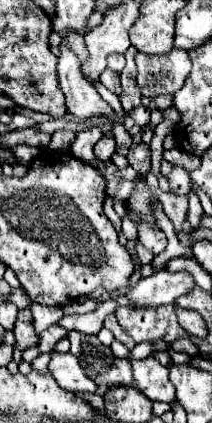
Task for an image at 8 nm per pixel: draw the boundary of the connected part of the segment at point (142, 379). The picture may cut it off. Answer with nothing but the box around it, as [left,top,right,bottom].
[130,356,174,402]

